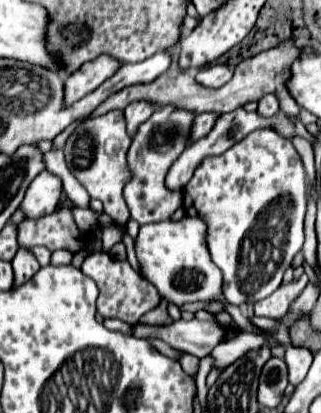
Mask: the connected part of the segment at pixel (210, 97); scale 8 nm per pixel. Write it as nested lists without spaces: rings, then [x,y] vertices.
[[[284,41],[280,43],[276,49],[258,53],[250,59],[244,59],[242,63],[236,65],[232,79],[222,87],[222,89],[208,89],[202,87],[200,83],[194,81],[192,71],[182,71],[176,77],[168,77],[168,75],[160,75],[158,79],[154,79],[152,83],[142,83],[142,85],[132,85],[126,87],[118,93],[114,93],[110,99],[106,99],[94,113],[94,115],[104,115],[110,109],[126,109],[126,105],[130,105],[132,101],[150,101],[156,103],[158,107],[162,105],[176,105],[182,109],[190,109],[196,113],[204,113],[204,111],[216,111],[216,113],[228,113],[234,111],[242,105],[246,105],[248,101],[260,101],[264,95],[272,93],[278,97],[280,101],[280,111],[288,117],[298,117],[300,107],[296,105],[296,101],[292,99],[292,95],[286,89],[286,79],[288,79],[288,67],[290,63],[296,59],[296,55],[300,53],[300,47],[292,41]]]

